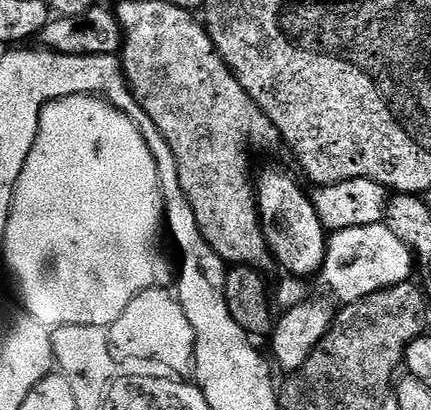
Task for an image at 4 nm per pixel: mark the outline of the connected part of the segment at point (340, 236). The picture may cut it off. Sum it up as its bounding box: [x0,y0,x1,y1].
[319,222,414,305]

